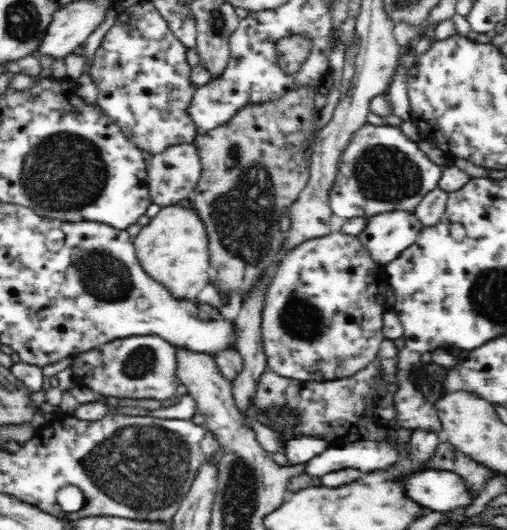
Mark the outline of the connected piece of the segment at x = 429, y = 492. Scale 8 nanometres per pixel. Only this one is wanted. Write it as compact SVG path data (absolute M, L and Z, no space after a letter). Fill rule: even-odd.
M428 469L422 471L414 471L410 476L404 476L404 492L408 498L412 498L416 504L420 506L430 506L436 512L452 512L456 508L464 508L464 506L471 505L474 497L470 497L466 493L465 484L458 477L450 471Z

